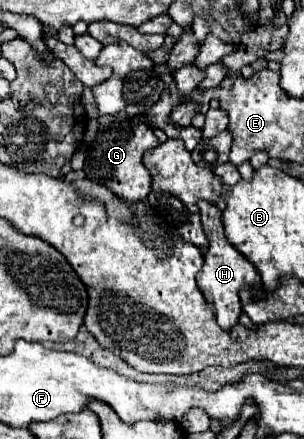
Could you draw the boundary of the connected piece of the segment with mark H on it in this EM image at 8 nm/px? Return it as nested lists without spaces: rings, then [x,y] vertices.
[[[200,200],[198,206],[200,206],[202,228],[208,238],[208,252],[204,256],[204,266],[198,272],[196,282],[198,282],[198,288],[202,290],[206,302],[214,308],[218,326],[224,328],[226,332],[230,332],[238,324],[238,318],[242,314],[242,302],[240,302],[242,288],[252,288],[254,284],[260,284],[258,270],[254,270],[254,266],[242,254],[238,254],[238,250],[234,250],[234,246],[230,246],[230,242],[226,240],[224,226],[222,226],[222,212],[206,200]]]

